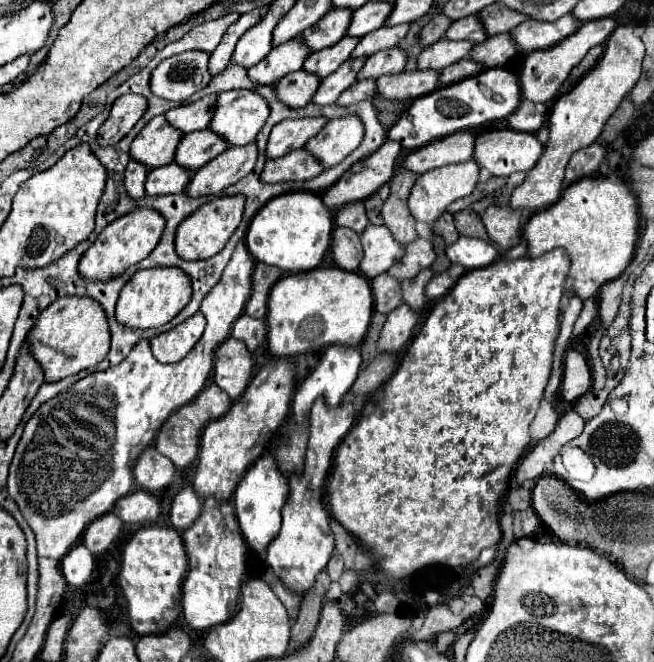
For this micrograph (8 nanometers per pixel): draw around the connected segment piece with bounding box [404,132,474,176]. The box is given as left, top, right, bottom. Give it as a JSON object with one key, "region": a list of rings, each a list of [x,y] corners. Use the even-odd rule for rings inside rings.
{"region":[[[458,132],[450,134],[430,146],[418,148],[404,160],[404,170],[420,176],[428,170],[448,164],[460,164],[472,158],[474,150],[474,134],[472,132]]]}

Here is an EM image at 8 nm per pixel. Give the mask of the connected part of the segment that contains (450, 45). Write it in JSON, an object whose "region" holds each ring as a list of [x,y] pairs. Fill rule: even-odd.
{"region":[[[440,40],[438,44],[432,44],[430,48],[424,48],[418,56],[418,70],[438,70],[442,72],[446,66],[468,58],[468,52],[472,48],[472,42],[446,42]]]}

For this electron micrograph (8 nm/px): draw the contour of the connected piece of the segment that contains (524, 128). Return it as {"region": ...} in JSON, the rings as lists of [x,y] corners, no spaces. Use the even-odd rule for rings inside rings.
{"region":[[[522,100],[520,106],[518,106],[518,110],[508,118],[508,122],[518,132],[530,132],[530,134],[534,134],[544,124],[544,114],[540,114],[540,110],[536,108],[534,102]]]}

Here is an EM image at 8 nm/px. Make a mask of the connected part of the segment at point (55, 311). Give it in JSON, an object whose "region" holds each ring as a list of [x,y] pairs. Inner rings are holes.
{"region":[[[60,298],[40,312],[26,336],[26,344],[44,372],[44,382],[58,382],[80,370],[92,368],[102,362],[110,350],[110,332],[104,310],[98,302],[90,302],[90,298]]]}

